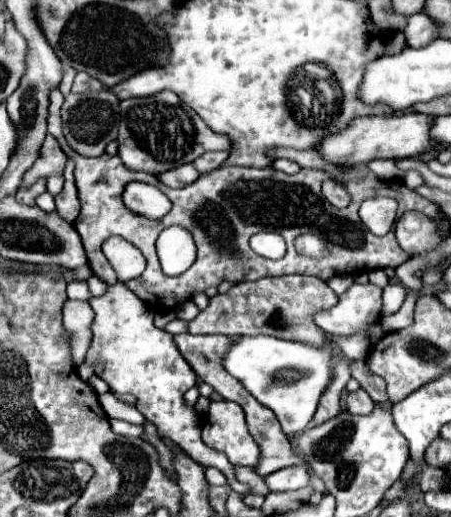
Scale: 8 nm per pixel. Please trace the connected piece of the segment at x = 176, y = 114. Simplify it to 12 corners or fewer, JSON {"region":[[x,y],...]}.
{"region":[[173,91],[119,103],[119,157],[161,173],[231,151]]}

